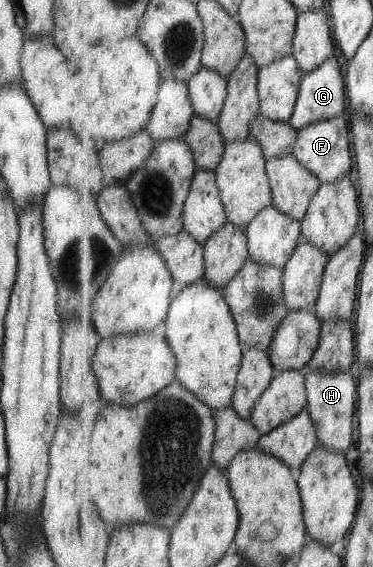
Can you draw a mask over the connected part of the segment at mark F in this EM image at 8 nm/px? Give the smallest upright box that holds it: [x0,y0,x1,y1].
[293,117,354,184]

